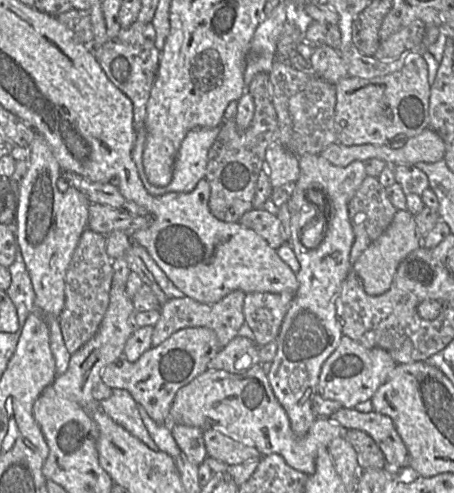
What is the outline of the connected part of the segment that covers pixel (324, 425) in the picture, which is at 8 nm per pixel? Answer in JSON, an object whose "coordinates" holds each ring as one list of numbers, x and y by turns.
{"coordinates":[[260,364,241,374,206,370,177,391,168,421,171,425,198,427,206,431,218,430,234,439,250,443,262,457,281,455,290,467,308,476,316,470,318,451,327,449,332,440,343,437,347,431,329,418,316,418,306,435,295,435,289,417,275,397,267,373]]}

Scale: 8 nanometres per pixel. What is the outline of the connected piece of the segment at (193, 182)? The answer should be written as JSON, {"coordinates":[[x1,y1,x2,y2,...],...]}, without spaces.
{"coordinates":[[221,125,211,128,200,127,200,128,194,128,186,134,175,159,174,168,173,168,173,178,171,182,164,187,158,187,153,185,147,177,143,163,143,154,146,144,145,141,147,137,147,131,146,127,142,130,138,130,137,139,132,151,132,157,133,160,135,161,140,178,144,186,146,187,147,191,154,196,163,195,170,192,191,192,196,187,199,180,205,178,208,153,215,139,220,133,220,130,221,130]]}

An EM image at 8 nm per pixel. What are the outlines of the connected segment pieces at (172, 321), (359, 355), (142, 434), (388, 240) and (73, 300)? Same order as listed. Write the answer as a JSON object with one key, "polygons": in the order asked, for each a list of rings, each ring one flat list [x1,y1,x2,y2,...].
{"polygons":[[[235,290,224,296,215,303,203,304,188,296,182,298,172,298,163,304,160,308,160,318,154,325,152,334,152,347,163,343,175,332,188,327,207,327,215,331,221,347,226,346,234,339,239,329,245,322,243,314,243,303,245,294,241,290]],[[343,335,338,347,321,367,317,393,325,399,338,401,343,408,354,409,357,404,372,399,396,366,386,350,366,347]],[[113,389,109,398,97,404,115,423,122,426,151,450,157,451,153,439,143,424,138,404,128,391]],[[398,210,384,233,376,239,352,264,352,270,361,278,365,292,371,296,385,293,391,286,401,261,421,245,414,215]],[[86,229,73,253,65,277,65,305,59,316,63,340,73,355,97,332,110,301,113,258,106,251,106,236]]]}

